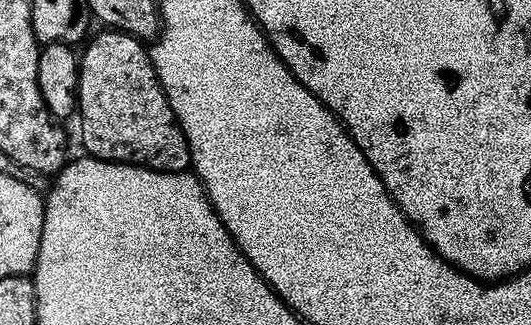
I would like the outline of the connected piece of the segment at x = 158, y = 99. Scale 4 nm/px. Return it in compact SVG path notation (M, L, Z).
M110 28L88 41L78 55L79 89L77 91L77 118L83 129L83 146L92 158L106 162L128 162L130 166L144 166L161 172L184 172L190 167L190 150L185 136L179 131L173 108L161 88L151 63L148 47L131 34Z

